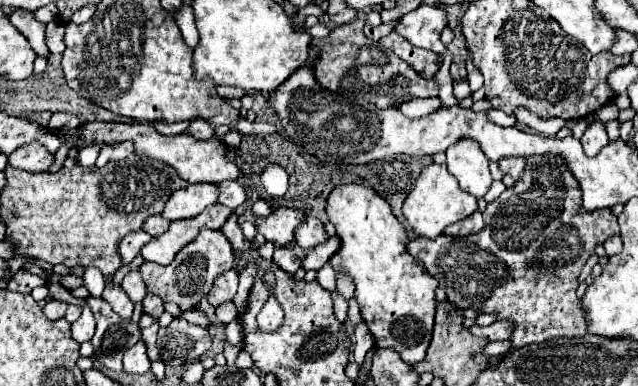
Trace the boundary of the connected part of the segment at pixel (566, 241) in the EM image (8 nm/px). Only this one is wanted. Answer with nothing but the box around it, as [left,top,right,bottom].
[408,154,620,350]

